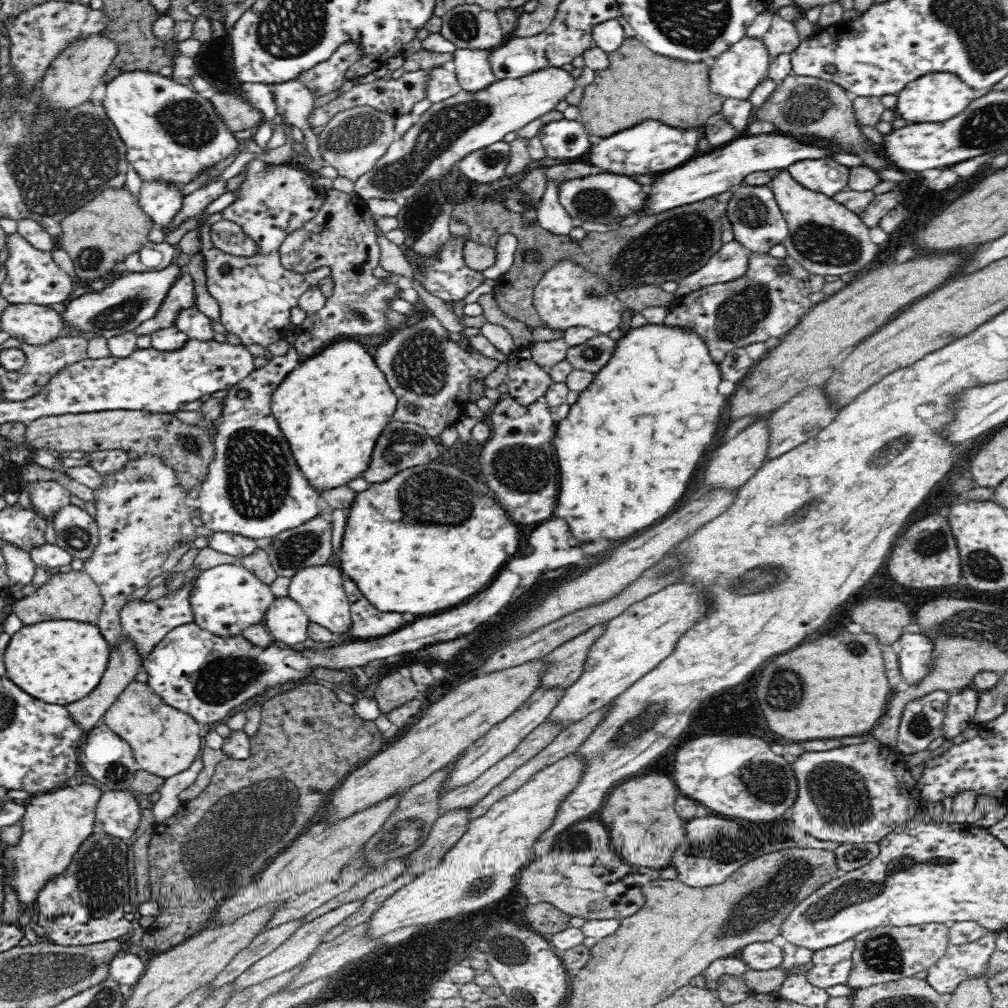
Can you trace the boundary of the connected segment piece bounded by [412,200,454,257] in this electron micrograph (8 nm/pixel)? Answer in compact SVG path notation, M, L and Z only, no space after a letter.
M444 200L442 212L436 216L434 224L414 242L412 246L414 253L422 257L433 257L441 251L443 244L451 237L449 226L453 221L452 210L454 210L454 202Z

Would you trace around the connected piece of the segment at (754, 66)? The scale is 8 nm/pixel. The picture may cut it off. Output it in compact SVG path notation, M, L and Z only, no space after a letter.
M743 36L739 42L714 59L714 64L710 66L710 90L725 99L749 100L754 88L767 78L770 61L770 54L762 40Z

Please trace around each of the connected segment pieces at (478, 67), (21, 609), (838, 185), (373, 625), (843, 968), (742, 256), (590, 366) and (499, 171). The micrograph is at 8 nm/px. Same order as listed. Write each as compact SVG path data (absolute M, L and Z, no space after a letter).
M457 48L453 53L455 75L464 90L468 92L484 90L496 80L490 65L492 52L494 50Z
M72 569L68 573L54 574L38 590L12 604L14 614L22 624L38 624L42 620L77 620L96 624L102 612L103 598L94 579L84 570Z
M828 157L818 160L801 160L791 164L786 170L803 188L834 197L847 191L850 167Z
M343 575L343 587L350 598L350 608L352 608L352 626L350 626L350 636L358 638L376 638L376 636L386 636L402 626L406 626L406 620L398 612L378 612L358 590L358 586Z
M854 940L814 951L811 962L814 963L808 970L806 977L814 986L824 990L835 984L844 984L852 968L852 954L856 944Z
M735 240L724 243L704 266L678 282L676 300L702 287L738 280L748 272L751 254Z
M597 334L582 344L565 347L564 358L576 370L596 373L600 368L604 368L608 360L612 358L616 350L616 342L617 340L608 335Z
M498 141L468 153L462 160L454 164L457 169L470 180L488 184L505 175L509 163L510 145L506 141Z

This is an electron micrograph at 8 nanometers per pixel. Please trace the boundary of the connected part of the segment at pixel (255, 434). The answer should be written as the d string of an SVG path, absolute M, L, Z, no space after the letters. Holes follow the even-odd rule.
M293 329L286 336L286 340L289 343L289 349L285 355L273 356L266 365L256 368L244 380L228 389L228 395L224 398L225 406L222 416L211 424L216 433L214 436L216 455L210 464L206 480L201 484L198 496L201 505L198 510L200 520L213 533L228 532L260 542L300 527L320 514L316 505L320 493L304 478L271 410L271 399L276 388L299 365L301 360L293 345L295 343ZM242 390L246 390L250 396L238 398L238 393Z

